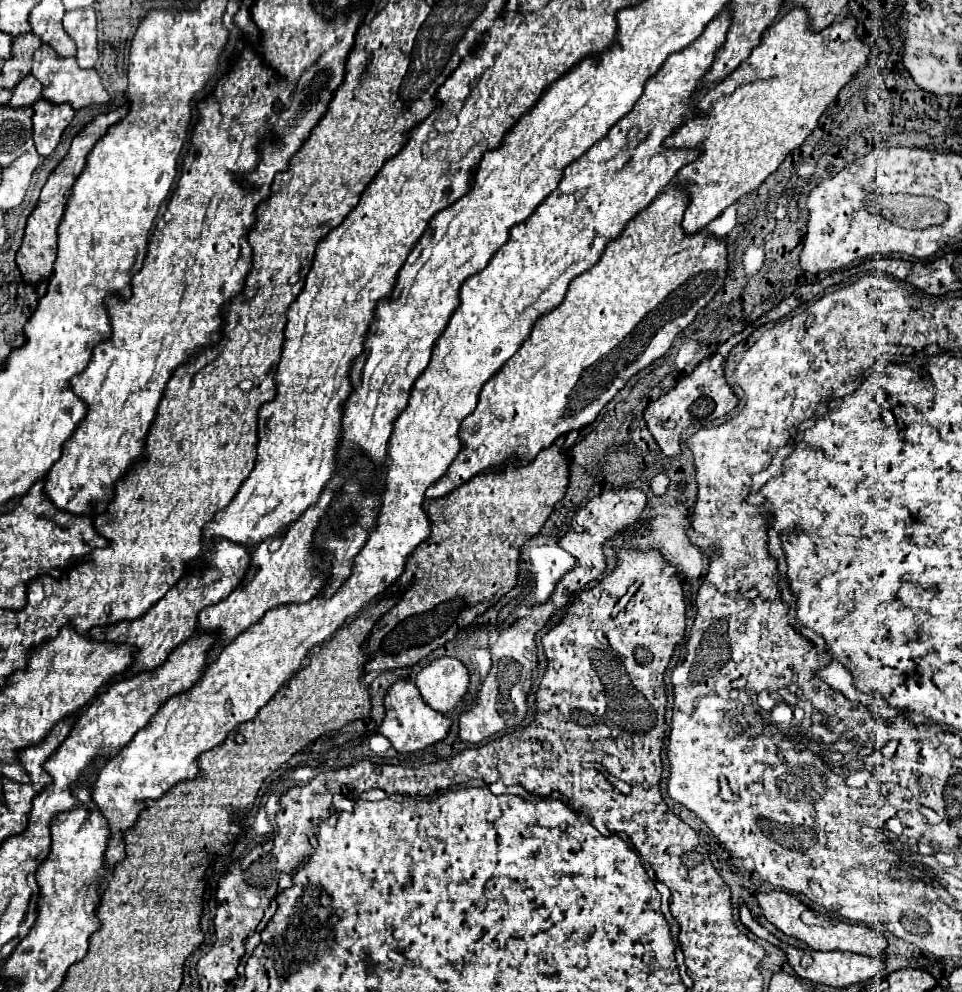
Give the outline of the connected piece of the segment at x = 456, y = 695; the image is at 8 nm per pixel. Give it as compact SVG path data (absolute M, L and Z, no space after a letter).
M442 656L418 672L416 686L428 706L446 714L462 700L468 688L468 670L458 658Z

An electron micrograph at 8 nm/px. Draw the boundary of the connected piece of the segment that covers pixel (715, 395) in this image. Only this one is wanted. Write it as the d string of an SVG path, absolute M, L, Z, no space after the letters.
M702 360L692 374L684 376L670 392L662 394L658 400L654 400L644 410L644 420L648 424L650 434L658 442L660 450L666 456L678 456L680 454L680 434L700 418L720 418L728 414L738 404L738 398L730 390L730 386L724 380L722 370L710 370L708 360Z

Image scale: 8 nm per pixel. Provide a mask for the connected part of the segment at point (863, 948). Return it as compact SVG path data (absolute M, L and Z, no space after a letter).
M782 890L758 894L758 904L760 904L762 914L766 916L768 922L772 922L784 934L806 942L810 948L816 948L816 950L848 950L848 952L856 952L856 954L868 954L868 956L874 956L874 958L880 958L880 960L884 958L886 938L880 932L876 932L874 928L868 928L866 924L848 924L848 922L840 922L836 918L826 918L818 912L812 912L796 896L782 892Z

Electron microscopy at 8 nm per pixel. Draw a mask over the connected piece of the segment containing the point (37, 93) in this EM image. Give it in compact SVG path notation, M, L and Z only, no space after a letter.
M28 74L26 78L20 80L20 84L12 90L12 98L10 98L10 106L12 108L20 108L20 106L32 106L38 98L42 98L42 84Z

